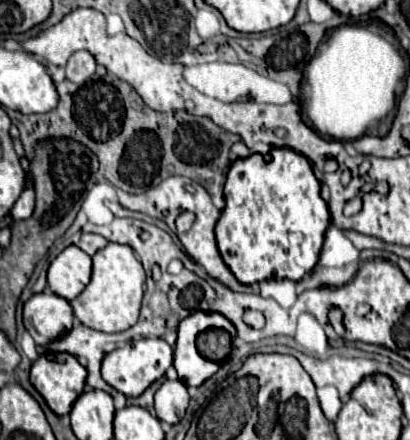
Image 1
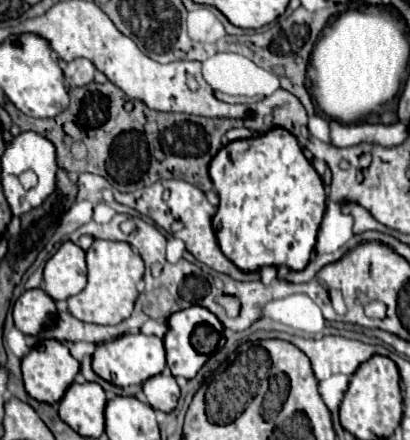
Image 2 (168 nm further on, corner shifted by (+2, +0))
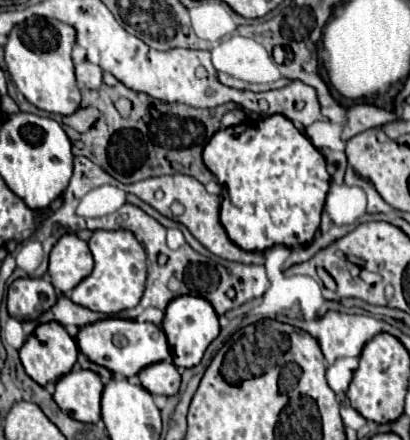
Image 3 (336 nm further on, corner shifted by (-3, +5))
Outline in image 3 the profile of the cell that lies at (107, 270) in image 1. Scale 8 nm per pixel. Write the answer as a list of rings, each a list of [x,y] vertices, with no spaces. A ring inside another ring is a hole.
[[[95,230],[89,240],[89,250],[93,254],[95,268],[83,282],[73,288],[71,300],[83,308],[107,316],[115,316],[121,310],[135,308],[143,296],[147,276],[147,256],[143,246],[129,230]]]

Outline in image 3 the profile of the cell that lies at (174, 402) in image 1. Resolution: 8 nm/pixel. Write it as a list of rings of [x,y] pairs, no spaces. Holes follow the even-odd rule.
[[[169,360],[143,368],[139,372],[139,380],[141,380],[141,386],[145,390],[149,390],[153,396],[157,396],[157,394],[175,396],[179,392],[179,384],[181,384],[181,376],[179,376],[177,368],[173,366],[173,362],[169,362]]]

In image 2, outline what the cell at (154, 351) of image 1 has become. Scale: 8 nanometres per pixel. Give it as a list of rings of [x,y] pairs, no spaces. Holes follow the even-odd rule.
[[[126,333],[120,335],[112,341],[104,341],[96,345],[96,351],[92,353],[92,369],[98,373],[102,379],[108,383],[114,383],[118,387],[128,387],[128,385],[142,385],[146,379],[162,373],[166,367],[166,353],[164,353],[164,343],[162,339],[154,335],[142,335],[142,333]]]

